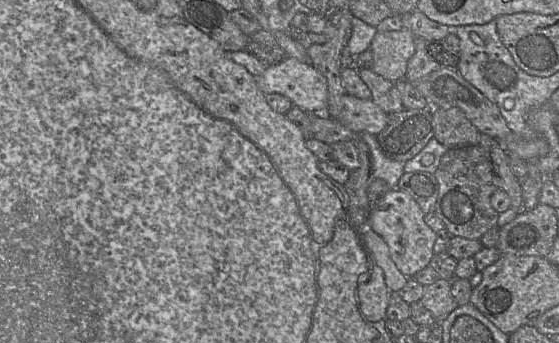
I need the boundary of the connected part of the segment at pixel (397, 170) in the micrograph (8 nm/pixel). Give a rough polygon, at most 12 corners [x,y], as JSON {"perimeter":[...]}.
{"perimeter":[[356,134],[369,147],[373,179],[395,189],[405,162],[387,157],[376,136]]}

